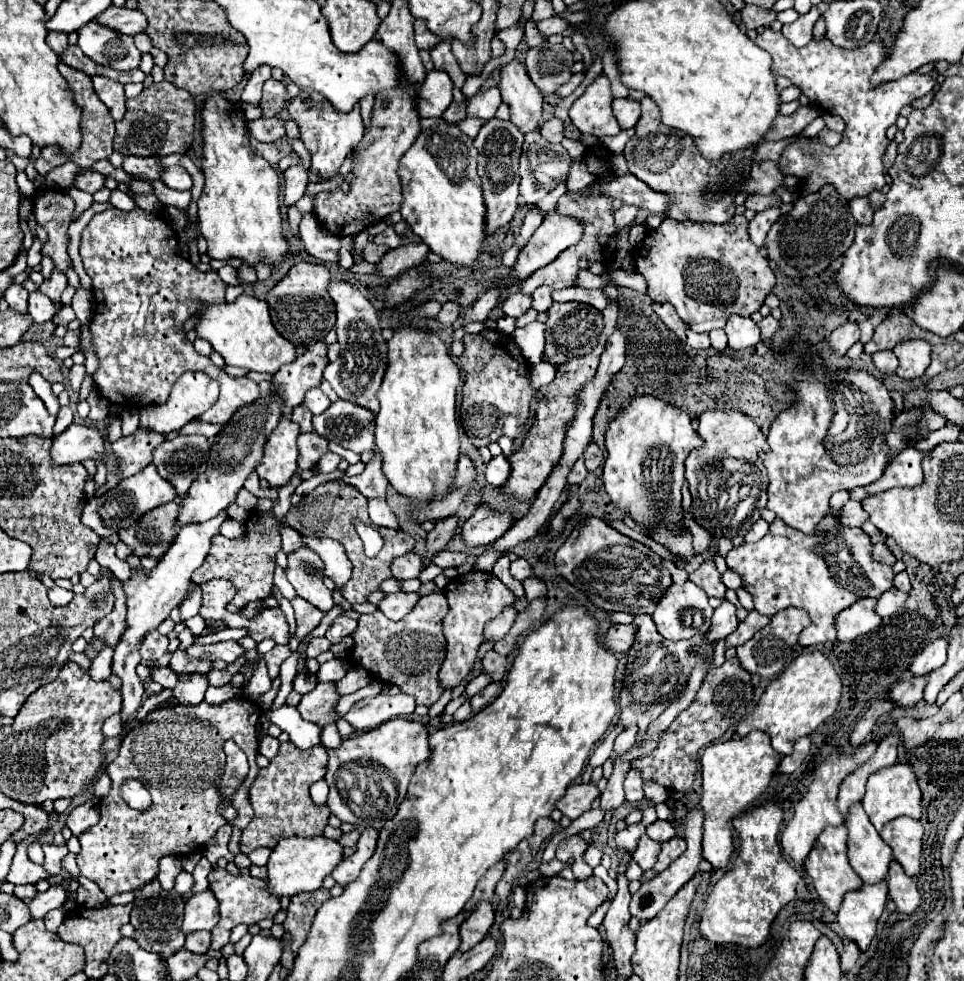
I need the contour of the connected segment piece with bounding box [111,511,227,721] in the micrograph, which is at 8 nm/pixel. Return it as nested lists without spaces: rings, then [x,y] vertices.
[[[221,511],[217,517],[201,523],[201,525],[189,525],[185,529],[179,531],[175,543],[169,547],[169,551],[163,555],[163,559],[157,563],[155,569],[145,571],[143,567],[131,571],[129,581],[123,583],[123,591],[127,597],[127,629],[121,637],[121,641],[115,647],[113,653],[113,661],[111,661],[111,673],[117,675],[123,681],[123,709],[121,709],[121,719],[129,721],[135,717],[137,709],[141,707],[141,699],[143,699],[143,685],[141,679],[135,673],[135,667],[141,661],[139,655],[139,647],[141,641],[145,639],[145,633],[155,631],[161,621],[165,621],[169,617],[169,613],[179,605],[179,601],[183,601],[187,585],[191,583],[191,573],[205,561],[205,555],[209,553],[209,545],[211,545],[211,537],[215,537],[219,533],[221,523],[227,519],[227,513]]]

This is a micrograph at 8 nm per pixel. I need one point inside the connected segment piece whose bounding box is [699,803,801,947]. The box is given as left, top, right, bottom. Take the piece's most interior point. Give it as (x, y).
(742, 905)

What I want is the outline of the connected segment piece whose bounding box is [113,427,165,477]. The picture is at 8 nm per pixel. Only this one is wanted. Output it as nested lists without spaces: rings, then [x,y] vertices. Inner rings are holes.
[[[137,429],[133,435],[121,437],[119,441],[113,443],[113,451],[119,459],[119,469],[123,477],[135,475],[143,467],[147,467],[153,457],[153,449],[165,441],[165,433],[155,433],[149,429]]]

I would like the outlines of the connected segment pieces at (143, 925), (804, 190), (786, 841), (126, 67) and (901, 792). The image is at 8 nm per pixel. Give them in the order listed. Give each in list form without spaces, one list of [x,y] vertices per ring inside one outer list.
[[[153,879],[153,881],[149,881],[149,885],[137,889],[129,923],[135,927],[133,939],[139,943],[139,947],[145,951],[157,953],[161,959],[173,957],[173,953],[177,953],[185,943],[185,935],[181,933],[183,905],[185,905],[183,897],[177,891],[163,891],[157,879]]]
[[[765,29],[757,35],[755,43],[773,57],[771,71],[775,77],[787,77],[795,87],[801,89],[801,93],[813,107],[825,113],[841,115],[847,123],[839,147],[827,147],[819,141],[819,137],[799,135],[791,145],[785,147],[783,155],[777,161],[781,173],[795,175],[801,181],[801,195],[809,195],[825,185],[833,185],[841,197],[851,201],[855,197],[867,197],[871,191],[883,189],[885,167],[881,163],[881,157],[889,145],[885,131],[897,121],[901,107],[909,105],[913,99],[923,97],[935,87],[935,79],[931,79],[929,75],[911,73],[897,81],[871,87],[869,79],[887,55],[881,39],[871,41],[869,45],[855,51],[835,47],[829,39],[811,39],[809,45],[797,49],[779,31]]]
[[[869,741],[865,745],[861,745],[855,753],[831,753],[815,771],[813,783],[809,785],[807,793],[801,797],[801,801],[795,805],[795,813],[793,819],[787,823],[785,831],[781,833],[781,845],[783,851],[789,859],[793,859],[797,865],[803,865],[805,857],[809,855],[809,851],[813,849],[817,835],[827,827],[827,825],[841,825],[843,823],[843,815],[837,809],[837,793],[839,793],[839,783],[847,777],[847,773],[851,773],[853,769],[857,769],[857,765],[865,763],[877,749],[877,741]]]
[[[89,21],[79,29],[77,45],[95,63],[119,71],[131,71],[141,63],[141,53],[137,51],[133,37],[121,35],[113,29],[105,29],[95,21]]]
[[[895,763],[891,767],[879,769],[875,771],[869,779],[867,779],[867,793],[863,797],[863,807],[871,819],[871,823],[875,825],[875,829],[879,831],[887,821],[907,815],[913,819],[921,819],[921,789],[917,785],[917,777],[913,773],[913,769],[909,765],[901,765]]]

